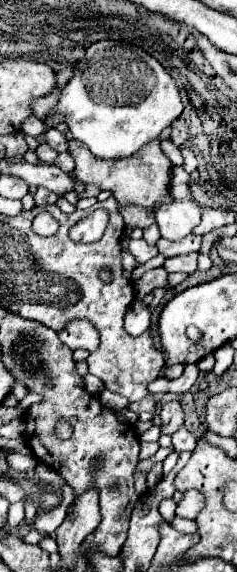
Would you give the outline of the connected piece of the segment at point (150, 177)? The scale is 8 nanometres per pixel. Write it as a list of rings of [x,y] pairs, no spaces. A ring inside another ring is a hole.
[[[75,139],[69,141],[69,149],[67,151],[73,155],[73,161],[75,161],[73,175],[79,181],[83,181],[83,183],[93,183],[99,189],[111,191],[113,197],[117,199],[119,207],[129,205],[129,203],[141,203],[145,207],[153,207],[155,203],[171,201],[171,195],[169,195],[171,163],[163,155],[163,151],[159,147],[159,139],[149,141],[147,145],[143,145],[143,149],[139,149],[131,157],[115,159],[115,161],[107,161],[107,159],[95,157],[83,143],[79,143]]]

